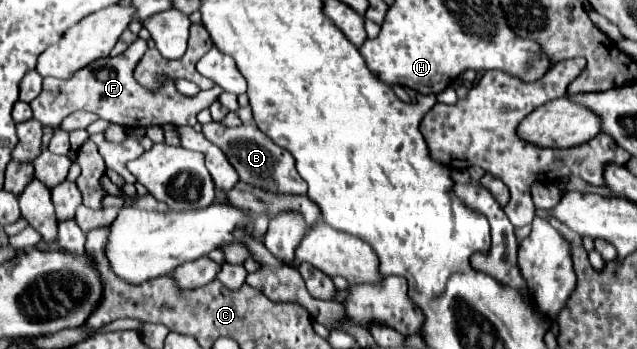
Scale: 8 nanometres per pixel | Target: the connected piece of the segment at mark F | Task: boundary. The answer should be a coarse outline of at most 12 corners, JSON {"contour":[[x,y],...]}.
{"contour":[[147,50],[99,58],[73,78],[43,78],[33,118],[59,128],[75,110],[133,128],[195,126],[221,86],[187,98],[141,88]]}

